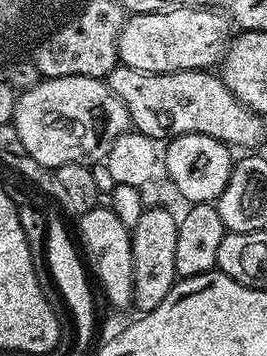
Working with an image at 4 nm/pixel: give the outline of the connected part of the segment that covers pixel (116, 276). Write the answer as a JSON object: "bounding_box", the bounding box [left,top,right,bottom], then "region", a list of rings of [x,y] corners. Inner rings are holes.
{"bounding_box":[75,207,133,309],"region":[[[98,207],[95,209],[92,209],[91,211],[87,211],[86,213],[80,214],[76,218],[77,221],[77,231],[75,227],[75,233],[76,236],[79,238],[79,245],[80,248],[83,250],[83,257],[84,260],[87,262],[87,268],[88,272],[91,274],[92,280],[96,282],[98,285],[101,284],[101,289],[103,292],[105,292],[105,297],[107,300],[110,301],[111,304],[114,305],[117,309],[129,309],[130,306],[132,306],[133,303],[133,260],[131,259],[131,229],[127,226],[123,225],[122,220],[119,219],[117,215],[115,215],[115,211],[113,211],[110,207]]]}

